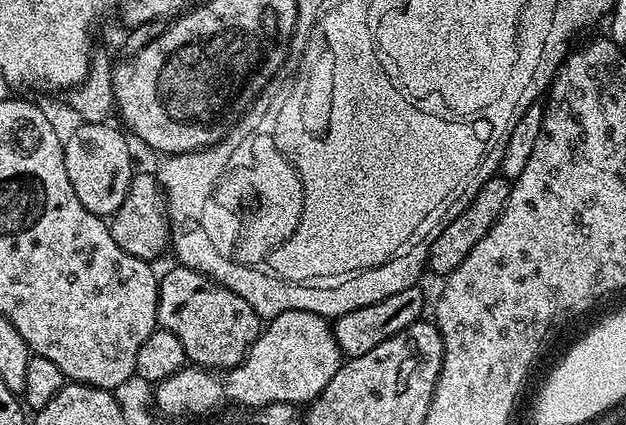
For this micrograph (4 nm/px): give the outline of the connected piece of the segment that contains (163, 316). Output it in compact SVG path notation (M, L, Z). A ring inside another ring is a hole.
M175 267L158 280L157 325L182 342L182 350L186 350L188 360L195 367L205 370L236 367L260 337L260 316L250 306L250 302L246 302L246 298L238 298L234 290L214 283L212 277L203 276L193 268Z

